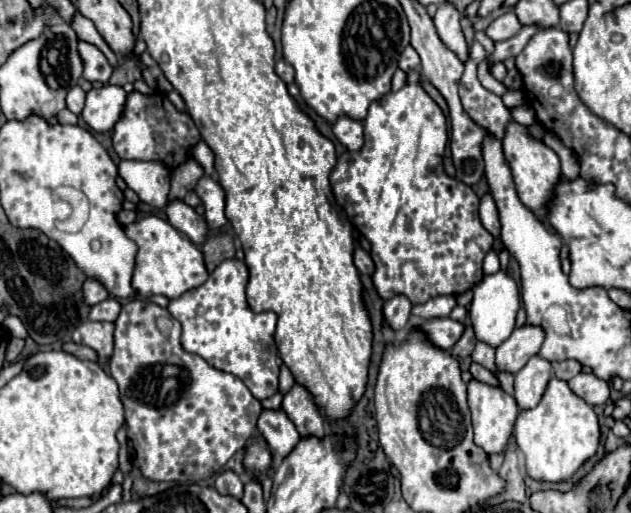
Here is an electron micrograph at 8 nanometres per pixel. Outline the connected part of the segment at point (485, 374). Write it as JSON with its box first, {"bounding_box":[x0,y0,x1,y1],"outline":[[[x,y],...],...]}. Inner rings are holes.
{"bounding_box":[469,364,499,386],"outline":[[[471,364],[471,368],[469,368],[469,372],[473,374],[473,378],[477,378],[477,380],[481,380],[481,382],[487,382],[487,384],[493,384],[493,386],[499,386],[499,382],[497,382],[497,378],[487,370],[487,368],[483,368],[483,366],[479,366],[479,364]]]}

